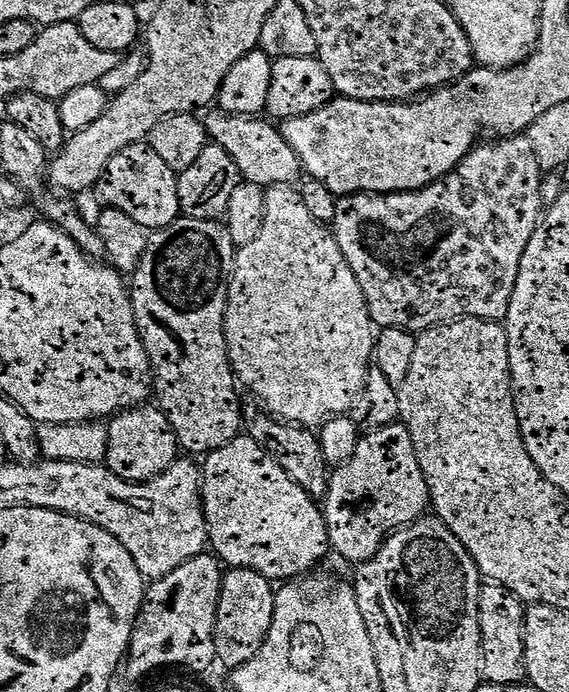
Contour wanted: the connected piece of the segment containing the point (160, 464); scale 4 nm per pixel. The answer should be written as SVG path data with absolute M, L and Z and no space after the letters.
M141 406L111 417L108 424L108 459L106 467L129 482L143 482L158 478L176 463L178 445L176 435L159 407Z

